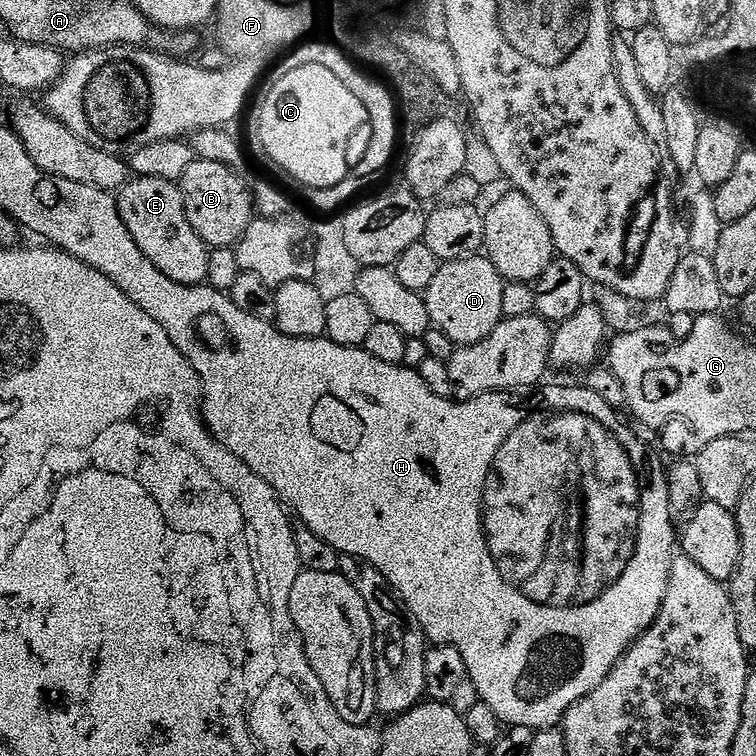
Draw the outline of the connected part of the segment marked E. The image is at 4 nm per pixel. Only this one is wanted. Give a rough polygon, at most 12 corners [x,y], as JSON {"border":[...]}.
{"border":[[137,176],[115,193],[138,250],[179,284],[208,279],[179,183]]}

